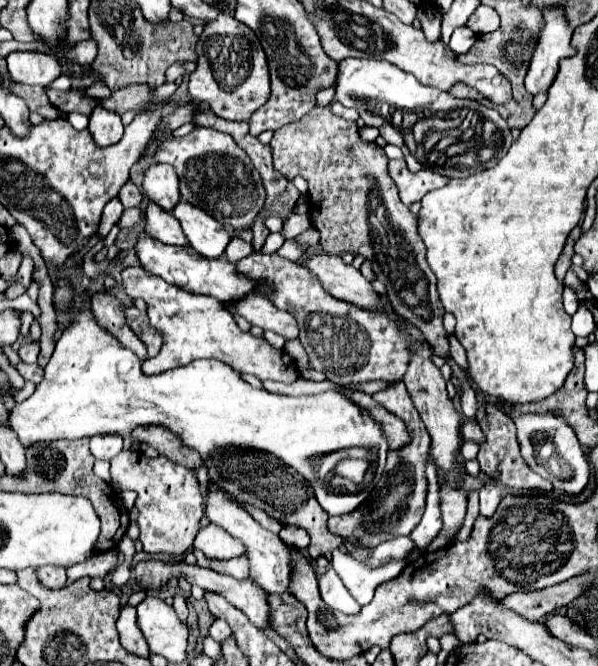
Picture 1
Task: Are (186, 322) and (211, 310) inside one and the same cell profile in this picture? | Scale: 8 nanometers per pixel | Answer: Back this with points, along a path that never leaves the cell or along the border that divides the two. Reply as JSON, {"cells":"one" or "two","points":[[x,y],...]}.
{"cells":"one","points":[[199,322]]}

